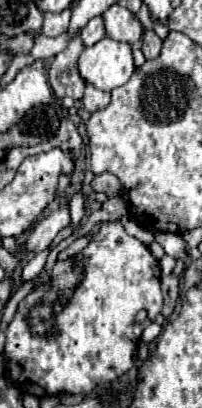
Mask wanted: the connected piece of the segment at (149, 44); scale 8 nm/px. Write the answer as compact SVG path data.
M146 30L142 36L142 52L144 52L146 60L158 58L160 50L162 50L162 40L152 30Z

